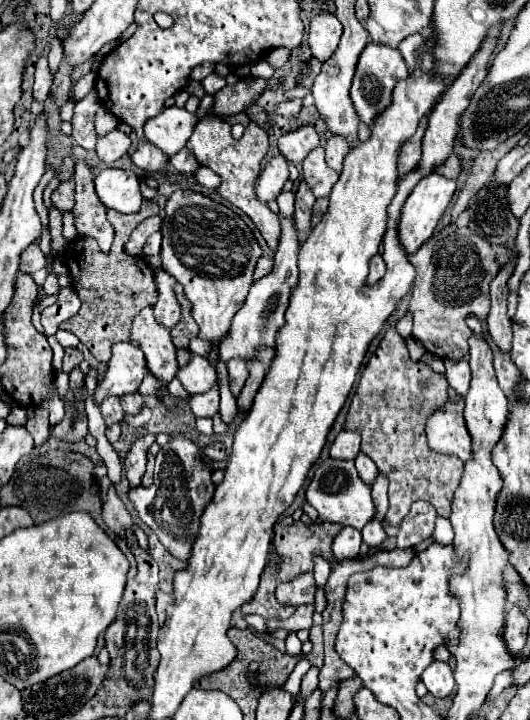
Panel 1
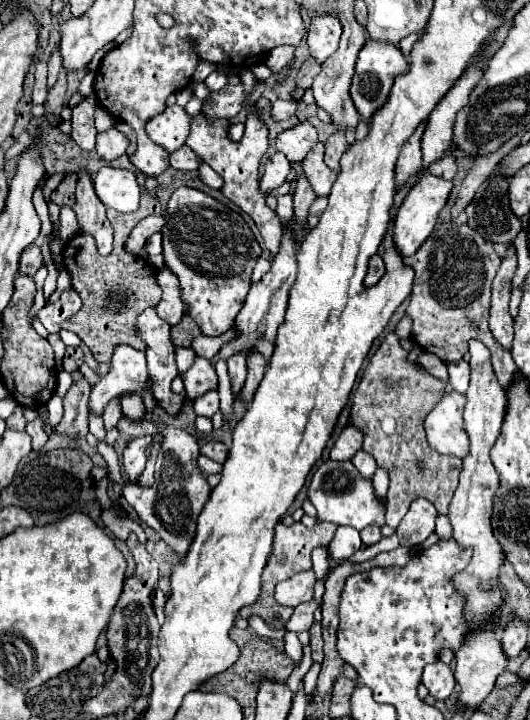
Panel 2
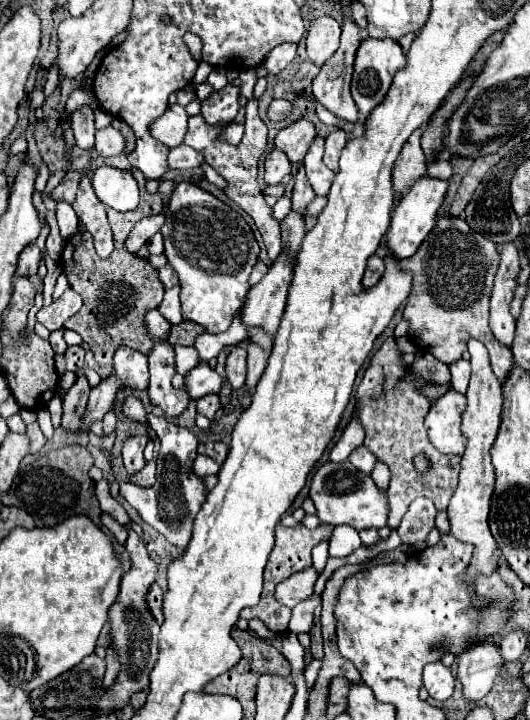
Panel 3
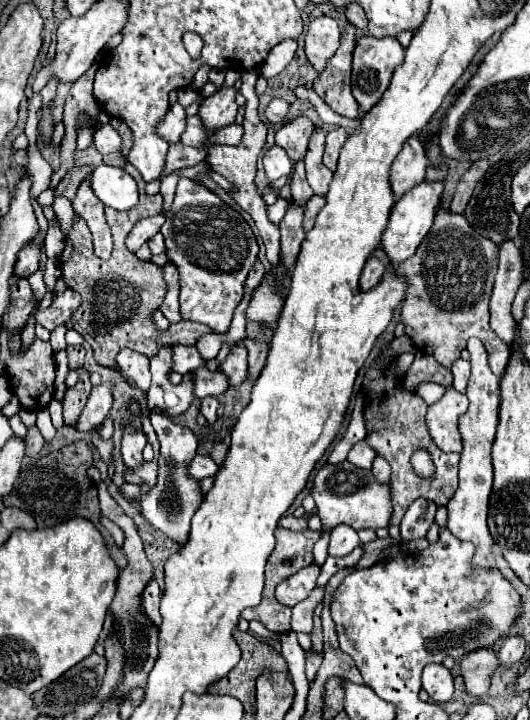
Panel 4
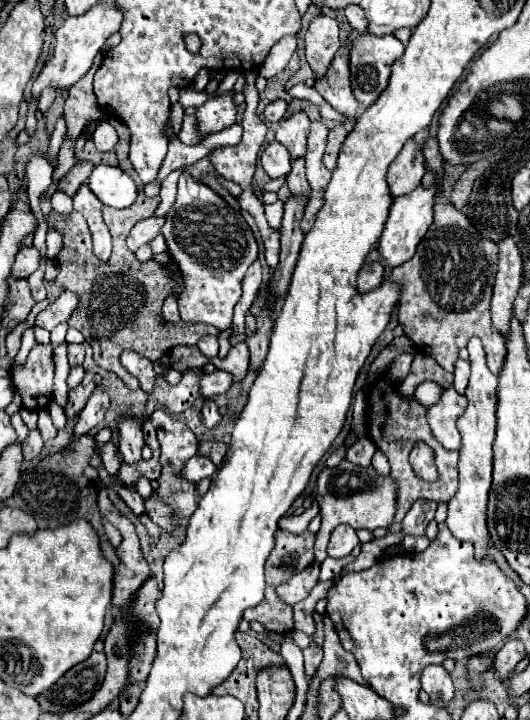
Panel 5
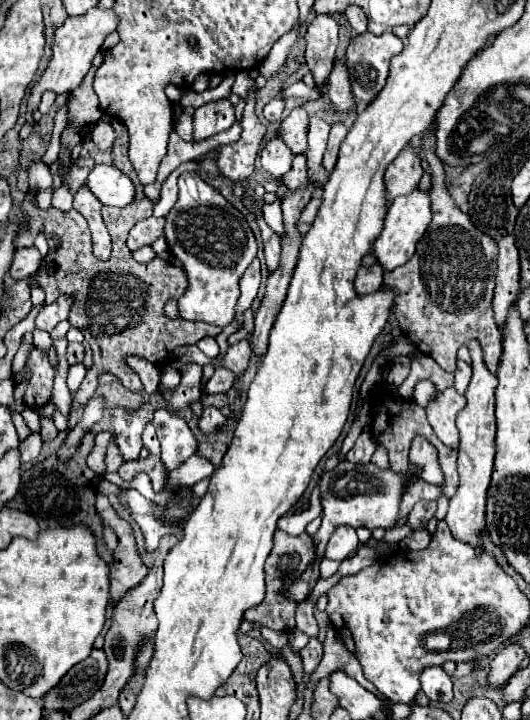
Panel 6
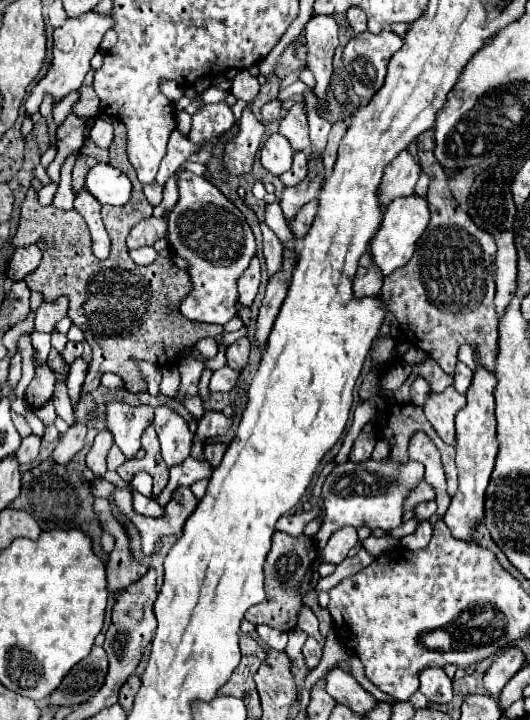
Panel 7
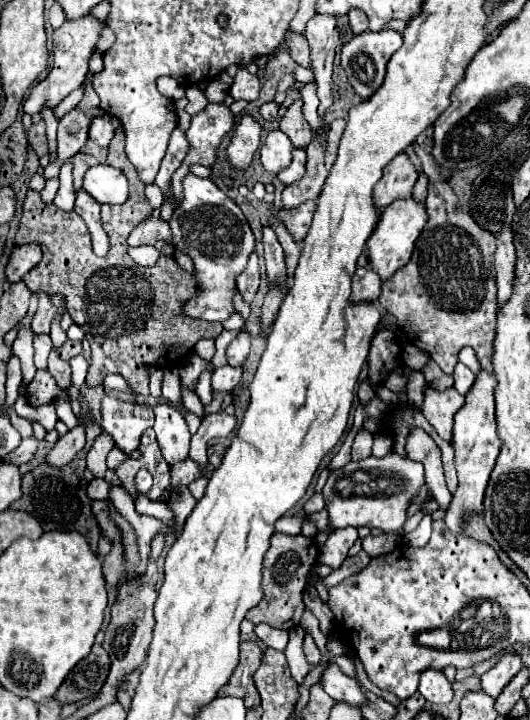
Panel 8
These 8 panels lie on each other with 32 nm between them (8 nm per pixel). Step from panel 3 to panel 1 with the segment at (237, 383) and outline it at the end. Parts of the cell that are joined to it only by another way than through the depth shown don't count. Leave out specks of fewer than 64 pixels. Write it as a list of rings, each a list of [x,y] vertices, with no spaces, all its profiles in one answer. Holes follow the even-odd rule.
[[[234,358],[228,362],[228,374],[230,374],[230,390],[234,396],[240,394],[244,382],[246,382],[246,376],[248,376],[248,366],[246,366],[246,360],[242,358]]]

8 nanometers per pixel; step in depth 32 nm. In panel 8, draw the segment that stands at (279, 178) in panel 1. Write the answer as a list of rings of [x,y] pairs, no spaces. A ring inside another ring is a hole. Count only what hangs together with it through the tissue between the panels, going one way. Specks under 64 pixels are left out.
[[[278,128],[278,130],[272,130],[268,132],[266,136],[266,142],[264,146],[260,148],[260,154],[262,154],[262,164],[268,172],[280,172],[282,168],[286,168],[292,160],[292,142],[290,138]]]

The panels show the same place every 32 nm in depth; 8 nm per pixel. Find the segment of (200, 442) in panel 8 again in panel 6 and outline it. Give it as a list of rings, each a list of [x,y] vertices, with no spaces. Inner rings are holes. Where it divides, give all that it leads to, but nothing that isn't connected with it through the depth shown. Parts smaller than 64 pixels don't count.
[[[208,406],[208,408],[204,408],[204,412],[202,412],[202,418],[200,418],[200,422],[198,422],[198,428],[208,434],[208,432],[216,432],[216,430],[222,428],[224,424],[226,424],[226,418],[222,416],[222,412],[216,410],[216,408],[212,408],[212,406]]]

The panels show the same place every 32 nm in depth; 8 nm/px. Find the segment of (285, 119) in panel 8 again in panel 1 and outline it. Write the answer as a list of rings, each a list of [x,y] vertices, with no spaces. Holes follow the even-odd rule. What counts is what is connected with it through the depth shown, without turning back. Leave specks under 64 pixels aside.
[[[310,124],[290,130],[290,132],[284,132],[278,138],[278,150],[292,164],[300,164],[306,158],[306,154],[310,154],[318,144],[320,144],[318,132]]]

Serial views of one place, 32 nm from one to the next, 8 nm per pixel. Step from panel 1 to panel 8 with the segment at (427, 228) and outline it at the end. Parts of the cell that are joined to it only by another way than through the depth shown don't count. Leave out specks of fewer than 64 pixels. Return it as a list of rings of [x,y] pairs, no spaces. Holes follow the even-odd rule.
[[[412,198],[410,200],[396,200],[386,210],[382,210],[380,220],[378,220],[368,244],[366,244],[370,268],[374,272],[378,272],[380,280],[392,278],[396,270],[400,270],[408,264],[412,250],[414,250],[414,242],[420,236],[424,224],[426,224],[426,208],[418,202],[414,202]]]

